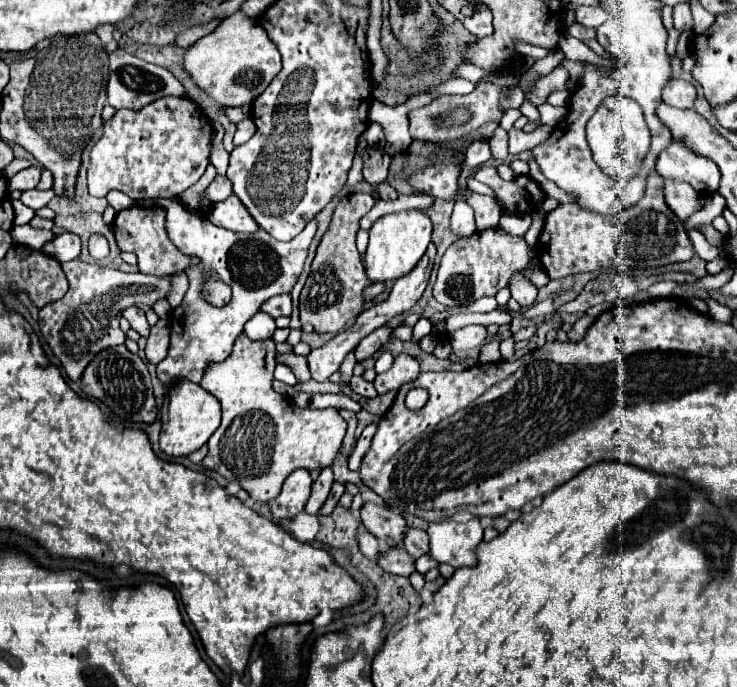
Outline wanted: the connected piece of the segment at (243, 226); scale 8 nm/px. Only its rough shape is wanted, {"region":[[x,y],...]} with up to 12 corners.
{"region":[[237,195],[215,203],[209,221],[231,231],[259,231]]}

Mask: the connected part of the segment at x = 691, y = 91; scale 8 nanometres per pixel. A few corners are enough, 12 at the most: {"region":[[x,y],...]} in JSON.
{"region":[[671,79],[663,87],[667,105],[691,109],[695,85]]}

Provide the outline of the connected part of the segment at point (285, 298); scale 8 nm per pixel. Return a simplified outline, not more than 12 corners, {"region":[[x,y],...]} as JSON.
{"region":[[275,295],[263,303],[271,317],[291,315],[291,295]]}

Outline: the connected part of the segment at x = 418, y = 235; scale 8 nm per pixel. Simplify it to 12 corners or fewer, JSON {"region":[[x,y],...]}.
{"region":[[421,211],[379,217],[363,257],[373,283],[411,273],[431,243]]}

